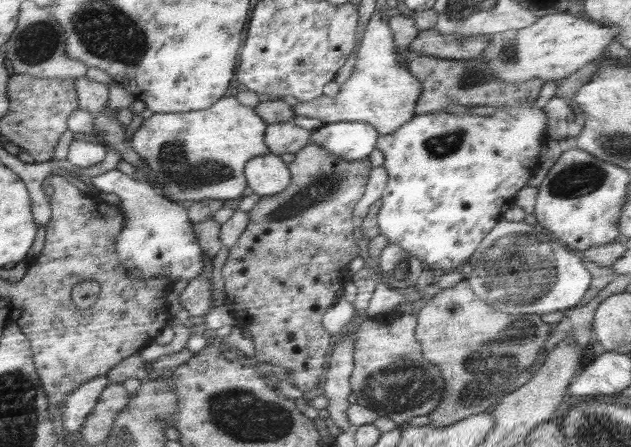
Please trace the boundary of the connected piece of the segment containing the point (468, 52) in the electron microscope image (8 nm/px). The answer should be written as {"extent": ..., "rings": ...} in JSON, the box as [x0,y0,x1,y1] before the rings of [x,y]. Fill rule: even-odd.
{"extent":[409,27,493,61],"rings":[[[435,27],[419,31],[411,42],[409,51],[419,55],[431,55],[437,59],[465,61],[479,58],[493,42],[493,34],[462,36],[458,33],[442,34]]]}

